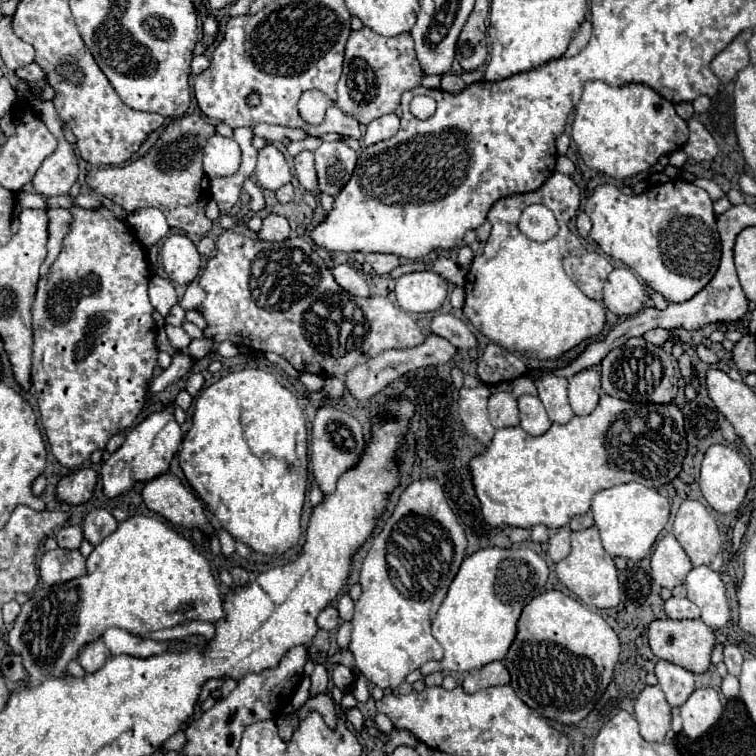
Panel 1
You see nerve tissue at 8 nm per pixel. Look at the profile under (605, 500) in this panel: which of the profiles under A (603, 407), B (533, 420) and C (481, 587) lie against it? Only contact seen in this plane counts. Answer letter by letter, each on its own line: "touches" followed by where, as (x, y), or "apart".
A: touches (620, 484)
B: apart
C: apart

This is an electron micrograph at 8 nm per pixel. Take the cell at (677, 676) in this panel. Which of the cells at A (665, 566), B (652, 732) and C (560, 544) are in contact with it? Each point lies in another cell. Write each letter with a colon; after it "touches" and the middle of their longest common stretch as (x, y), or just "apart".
A: apart
B: touches (664, 696)
C: apart

